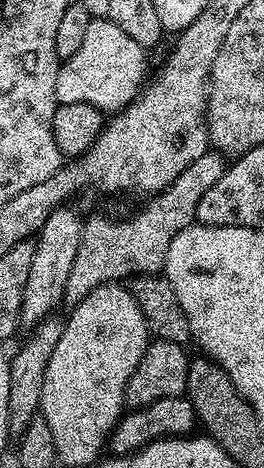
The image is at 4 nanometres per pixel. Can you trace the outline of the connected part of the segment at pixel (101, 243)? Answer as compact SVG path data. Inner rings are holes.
M209 152L198 156L174 184L170 184L159 194L149 197L148 202L141 208L137 214L132 214L129 218L103 218L102 215L96 214L93 218L90 216L84 218L84 227L82 228L82 244L78 244L78 256L74 256L74 268L70 268L70 280L66 280L66 292L64 293L64 302L69 307L78 305L83 298L90 296L94 288L105 286L107 282L120 282L127 280L134 274L160 274L164 268L166 252L170 252L170 240L178 236L187 226L196 222L196 209L198 200L222 180L226 169L225 155L219 152Z

